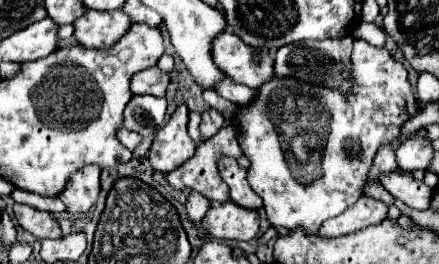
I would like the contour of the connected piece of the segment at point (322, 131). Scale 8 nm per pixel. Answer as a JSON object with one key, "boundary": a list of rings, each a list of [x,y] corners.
{"boundary":[[[354,42],[354,50],[352,50],[352,80],[354,80],[354,90],[348,94],[348,96],[342,96],[340,92],[334,92],[334,90],[328,90],[328,88],[322,88],[322,86],[310,86],[310,84],[302,84],[302,82],[296,82],[296,80],[270,80],[270,84],[264,84],[260,90],[258,90],[258,100],[254,100],[254,104],[242,108],[238,112],[238,128],[240,128],[240,144],[242,144],[242,150],[246,154],[246,158],[250,160],[250,168],[248,168],[248,182],[252,186],[252,190],[264,200],[264,208],[266,208],[266,214],[268,214],[268,220],[272,226],[282,226],[282,228],[296,228],[296,226],[302,226],[306,232],[318,232],[320,224],[332,216],[338,216],[340,212],[344,212],[346,208],[350,208],[352,204],[356,204],[356,200],[360,196],[364,196],[364,186],[366,186],[366,176],[368,176],[368,170],[372,166],[372,160],[378,152],[380,146],[384,144],[390,144],[398,134],[400,134],[400,126],[418,112],[418,102],[412,94],[412,88],[410,88],[410,82],[408,82],[408,72],[406,68],[396,62],[390,52],[386,48],[376,48],[368,42]]]}

